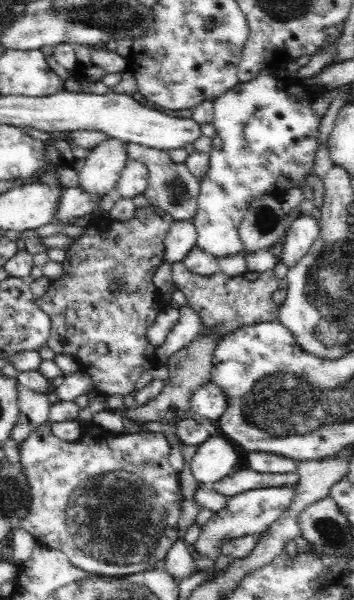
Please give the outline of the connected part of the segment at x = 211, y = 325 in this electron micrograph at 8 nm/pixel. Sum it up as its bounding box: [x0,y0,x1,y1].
[171,261,279,343]

